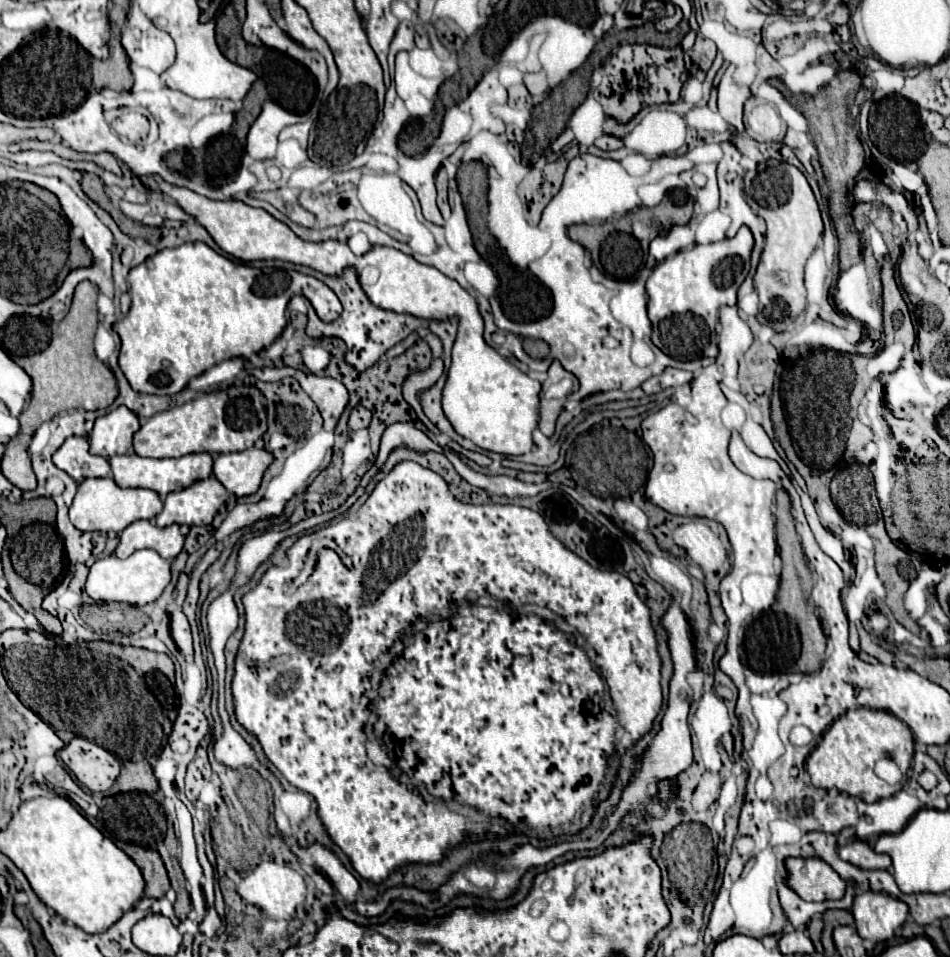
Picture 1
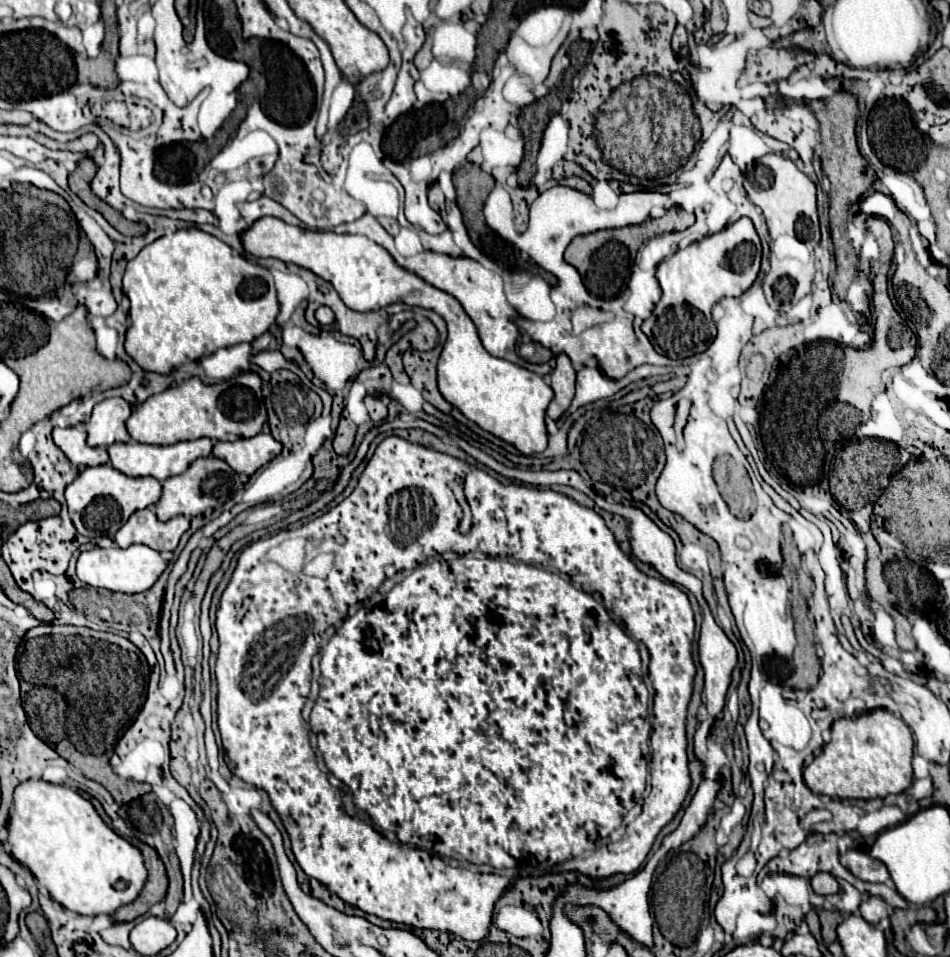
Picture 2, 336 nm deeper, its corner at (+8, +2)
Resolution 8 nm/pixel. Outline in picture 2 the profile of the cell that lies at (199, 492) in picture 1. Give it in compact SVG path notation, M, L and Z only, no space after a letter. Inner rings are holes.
M208 456L208 458L198 458L190 464L190 468L178 476L170 476L162 482L162 498L156 504L156 516L160 522L166 522L174 516L200 516L204 510L222 506L226 500L230 500L236 492L242 488L240 476L220 458Z

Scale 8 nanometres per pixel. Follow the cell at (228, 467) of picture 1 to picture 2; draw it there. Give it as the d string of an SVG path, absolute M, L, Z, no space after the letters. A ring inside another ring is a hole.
M260 432L254 438L242 438L236 442L216 442L212 454L222 458L238 474L254 474L260 466L278 456L282 444L276 442L270 434Z

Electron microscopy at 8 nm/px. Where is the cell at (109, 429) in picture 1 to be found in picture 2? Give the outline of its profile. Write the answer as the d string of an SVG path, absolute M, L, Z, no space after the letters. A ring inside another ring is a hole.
M106 398L94 406L92 418L86 424L90 446L110 446L114 442L130 442L124 422L128 420L132 408L124 398Z

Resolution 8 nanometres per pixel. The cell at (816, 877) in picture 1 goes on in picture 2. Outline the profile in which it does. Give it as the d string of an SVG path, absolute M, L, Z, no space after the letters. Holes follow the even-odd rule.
M828 872L816 874L816 876L810 880L810 884L812 884L812 890L814 890L816 894L822 894L822 896L828 896L828 894L836 894L836 892L838 892L838 882L836 882L836 878L834 878L832 874L828 874Z

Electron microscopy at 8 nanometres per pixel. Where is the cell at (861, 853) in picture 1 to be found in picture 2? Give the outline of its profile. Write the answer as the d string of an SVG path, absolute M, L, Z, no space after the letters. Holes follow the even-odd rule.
M848 850L840 856L842 866L846 866L856 878L866 882L886 882L890 878L886 866L880 860L870 858L866 852L860 850Z

